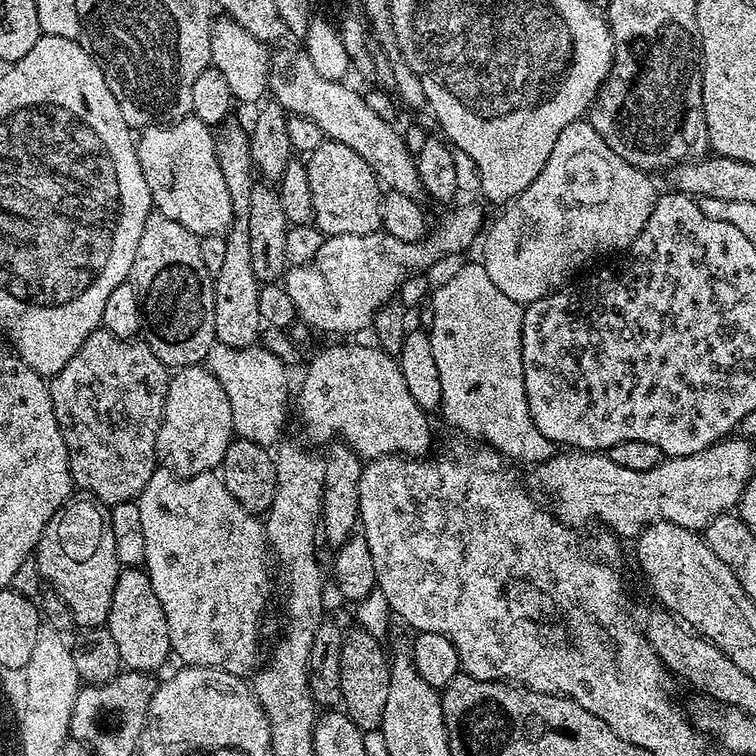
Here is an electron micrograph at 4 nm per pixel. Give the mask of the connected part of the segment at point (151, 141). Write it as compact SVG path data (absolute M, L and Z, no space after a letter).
M191 114L173 119L171 122L160 123L145 127L141 131L144 133L141 136L139 133L135 141L138 162L142 166L146 186L152 195L153 209L161 212L166 218L174 218L174 222L182 222L186 230L196 233L199 237L227 233L232 225L230 190L226 190L226 178L222 178L222 166L216 157L213 129Z

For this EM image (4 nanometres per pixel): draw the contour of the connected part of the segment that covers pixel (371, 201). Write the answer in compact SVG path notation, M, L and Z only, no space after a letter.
M326 138L318 150L307 153L306 163L310 178L310 199L314 201L312 218L315 227L325 237L366 235L381 227L382 191L378 177L359 154L350 150L350 146L342 146L342 142Z

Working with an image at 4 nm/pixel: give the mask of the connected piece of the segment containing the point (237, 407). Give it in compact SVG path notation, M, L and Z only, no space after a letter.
M217 343L206 361L216 381L230 398L232 430L239 439L249 440L266 449L280 436L284 428L284 415L288 412L288 372L285 361L268 353L261 346L231 348Z

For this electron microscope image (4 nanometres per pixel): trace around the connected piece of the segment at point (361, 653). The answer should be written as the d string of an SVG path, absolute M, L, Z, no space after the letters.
M353 627L353 632L349 631L344 637L342 646L340 647L340 704L342 710L354 722L354 726L358 726L363 733L374 732L379 729L382 722L382 714L386 710L386 697L390 694L390 674L392 673L392 665L390 656L384 653L384 644L379 640L375 640L363 628Z

